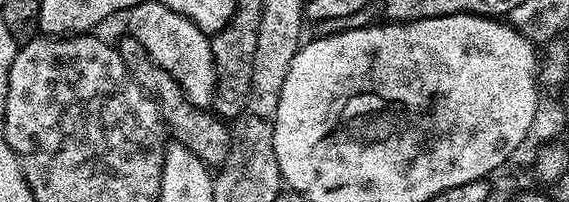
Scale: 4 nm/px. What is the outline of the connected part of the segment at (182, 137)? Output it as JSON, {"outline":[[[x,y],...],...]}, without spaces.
{"outline":[[[125,35],[121,42],[116,42],[115,48],[123,59],[125,69],[135,79],[135,83],[155,103],[166,130],[175,136],[176,144],[186,145],[192,153],[199,155],[203,164],[210,167],[220,167],[229,158],[229,146],[231,144],[231,129],[228,124],[216,112],[209,109],[201,109],[183,91],[183,87],[163,67],[159,67],[147,55],[143,43],[139,43],[132,35]]]}

